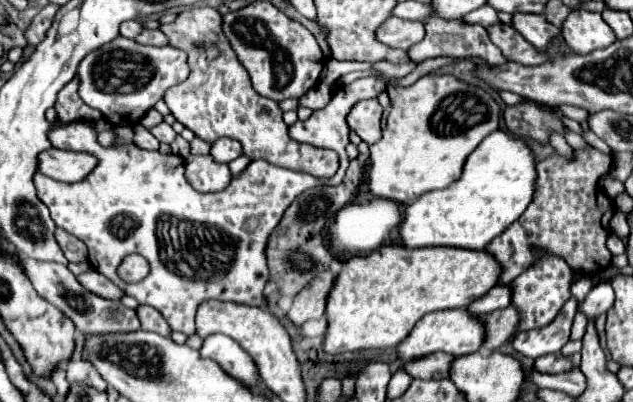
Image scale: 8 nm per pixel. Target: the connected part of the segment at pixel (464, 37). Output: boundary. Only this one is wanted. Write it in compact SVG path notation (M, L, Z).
M430 17L426 21L426 37L424 41L412 45L412 49L408 49L408 57L416 63L430 59L430 57L438 57L438 55L452 55L452 57L468 57L468 55L476 55L486 59L492 65L504 65L508 63L508 59L500 53L500 49L488 39L488 33L484 27L480 25L468 25L462 19L456 21L446 21L446 19L438 19L438 17Z

